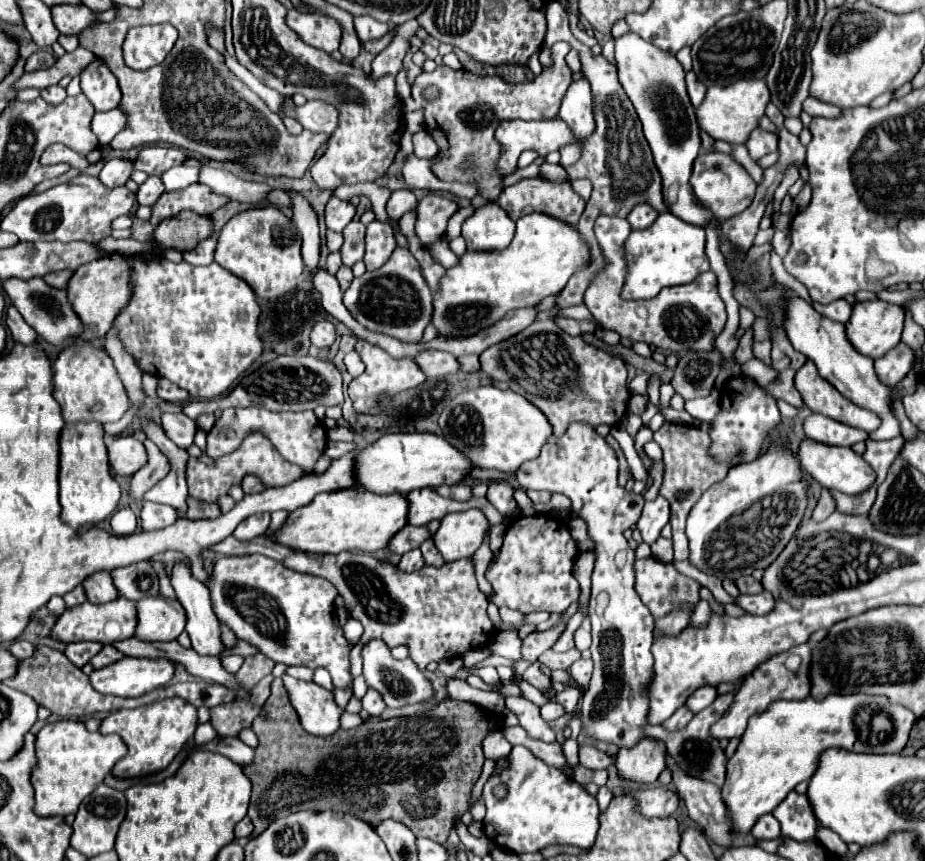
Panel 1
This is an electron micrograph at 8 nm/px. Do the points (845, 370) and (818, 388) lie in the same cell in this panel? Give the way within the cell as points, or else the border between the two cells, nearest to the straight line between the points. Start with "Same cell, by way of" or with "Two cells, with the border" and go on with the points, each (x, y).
Two cells, with the border (807, 360), (813, 361), (819, 374), (836, 387), (844, 397), (857, 403), (857, 406), (865, 407), (865, 410), (878, 414)

